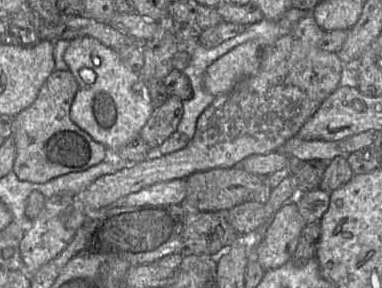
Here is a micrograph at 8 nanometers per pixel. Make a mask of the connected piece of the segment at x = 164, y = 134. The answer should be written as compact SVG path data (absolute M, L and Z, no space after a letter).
M170 95L161 106L154 108L139 136L151 148L157 148L177 130L182 114L182 100Z

